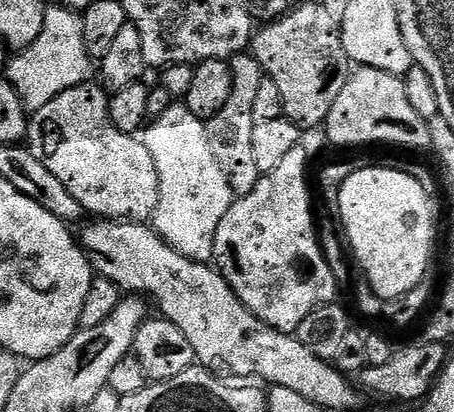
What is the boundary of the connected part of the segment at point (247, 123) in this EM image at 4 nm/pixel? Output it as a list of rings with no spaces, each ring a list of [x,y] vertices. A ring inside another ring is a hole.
[[[253,53],[235,54],[229,59],[232,72],[232,96],[228,96],[228,104],[216,112],[216,116],[205,119],[208,148],[212,148],[212,156],[216,156],[216,164],[220,164],[220,172],[228,176],[228,184],[235,195],[241,196],[252,192],[262,178],[260,168],[256,168],[256,159],[252,148],[252,128],[254,127],[254,109],[256,108],[256,92],[260,92],[263,80],[262,65],[256,61]]]

